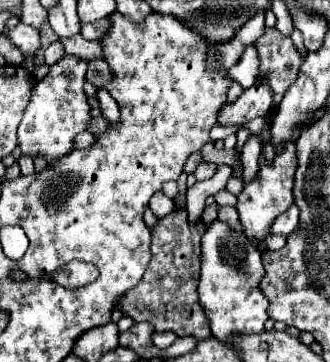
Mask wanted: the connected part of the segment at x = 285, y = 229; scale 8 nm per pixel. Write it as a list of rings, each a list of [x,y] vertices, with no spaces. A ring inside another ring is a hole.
[[[290,206],[284,214],[280,214],[280,218],[276,218],[276,222],[272,224],[272,234],[282,234],[288,236],[296,230],[298,226],[298,208]]]

